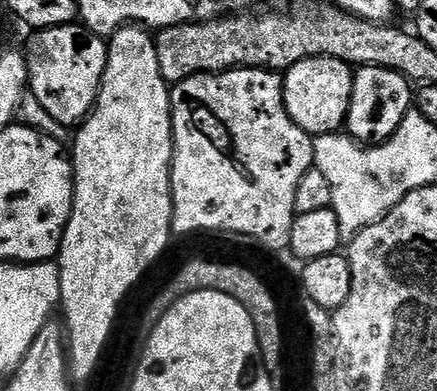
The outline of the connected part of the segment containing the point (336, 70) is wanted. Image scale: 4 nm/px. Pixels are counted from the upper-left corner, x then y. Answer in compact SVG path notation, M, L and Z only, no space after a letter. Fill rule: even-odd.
M313 56L286 69L282 97L292 122L296 122L296 126L300 126L300 130L307 132L311 138L343 131L348 106L352 102L354 73L351 65L331 56Z

